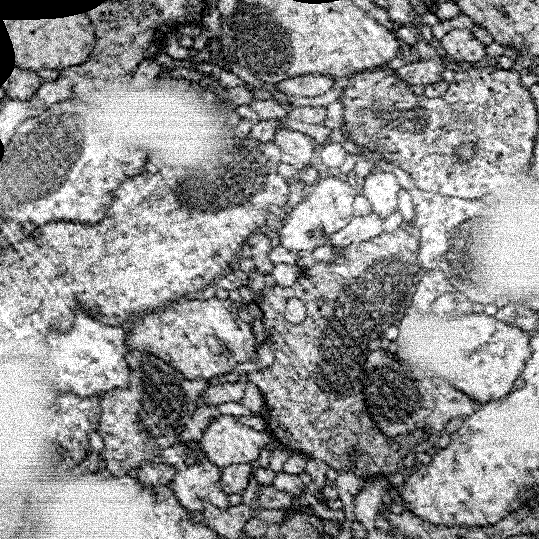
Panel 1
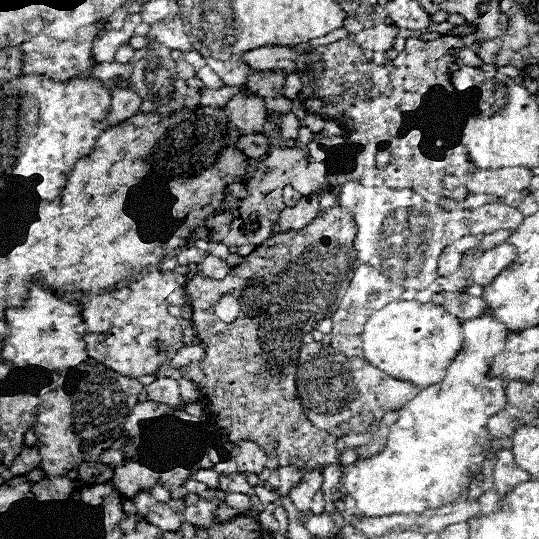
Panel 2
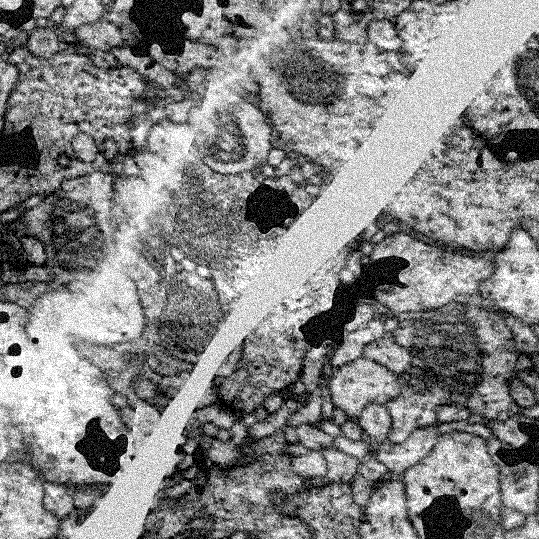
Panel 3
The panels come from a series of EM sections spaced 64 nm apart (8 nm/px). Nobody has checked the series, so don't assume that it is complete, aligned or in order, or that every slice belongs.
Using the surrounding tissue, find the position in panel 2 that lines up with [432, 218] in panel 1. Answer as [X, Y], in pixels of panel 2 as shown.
[362, 208]

